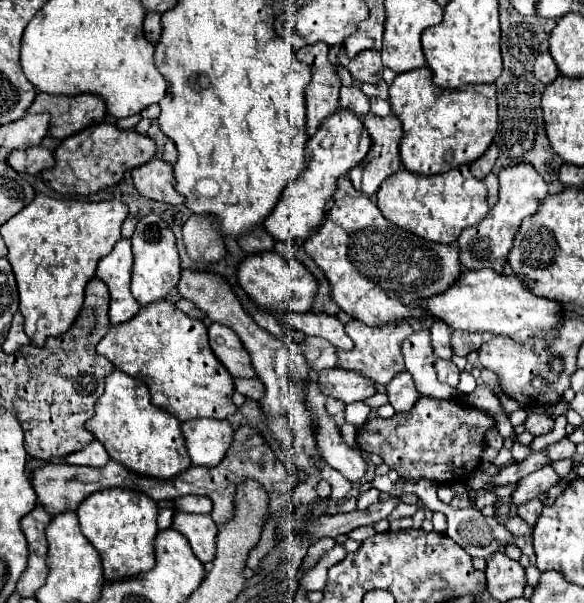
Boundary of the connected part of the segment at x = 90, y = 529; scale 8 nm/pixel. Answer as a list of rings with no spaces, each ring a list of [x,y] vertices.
[[[103,489],[89,495],[75,513],[83,535],[101,557],[107,581],[135,577],[155,567],[153,543],[157,535],[157,503],[151,497],[131,489]]]

